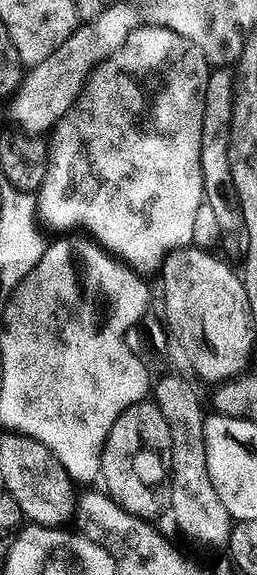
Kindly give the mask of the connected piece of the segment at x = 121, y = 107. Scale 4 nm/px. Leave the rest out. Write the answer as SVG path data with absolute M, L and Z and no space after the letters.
M166 31L156 33L154 37L132 34L107 57L100 66L86 79L78 99L60 117L60 121L52 128L48 135L50 156L48 157L48 173L44 177L41 187L36 193L38 209L43 220L46 219L54 227L83 227L83 232L89 233L107 251L130 264L135 271L147 273L157 272L167 255L180 247L191 246L195 242L194 230L198 227L198 210L203 210L204 175L200 173L200 133L202 132L202 92L206 85L208 64L202 55L202 50L192 41L180 37L180 33Z

